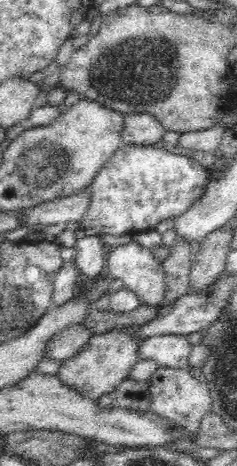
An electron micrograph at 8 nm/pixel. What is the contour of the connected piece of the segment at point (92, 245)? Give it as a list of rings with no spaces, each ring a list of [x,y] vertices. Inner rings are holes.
[[[88,232],[85,238],[79,238],[73,246],[73,250],[75,250],[73,262],[79,272],[85,274],[88,278],[96,279],[106,272],[103,245],[97,236]]]

